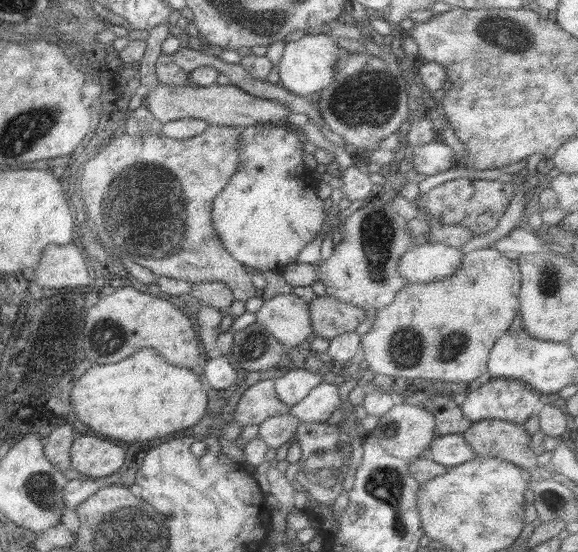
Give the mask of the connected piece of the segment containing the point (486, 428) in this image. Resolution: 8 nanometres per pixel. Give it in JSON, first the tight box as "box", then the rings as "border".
{"box":[461,420,544,477],"border":[[[481,420],[469,425],[461,436],[469,445],[473,454],[480,457],[497,457],[498,459],[510,462],[518,466],[523,471],[535,477],[538,474],[544,473],[536,463],[536,452],[529,449],[530,437],[523,431],[523,424],[513,424],[501,420]]]}

